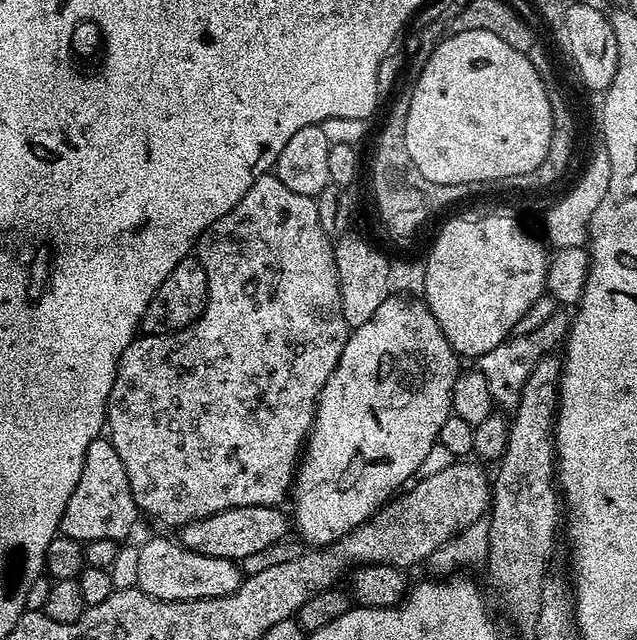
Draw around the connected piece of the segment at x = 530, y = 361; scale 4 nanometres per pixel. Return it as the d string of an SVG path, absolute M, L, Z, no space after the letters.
M551 297L541 298L528 313L527 323L532 323L532 328L526 334L516 334L504 340L488 354L477 357L476 368L480 371L490 389L491 398L495 407L501 411L514 412L519 404L521 390L527 382L534 366L541 357L549 353L556 342L565 337L570 318L569 311L564 309L559 301Z

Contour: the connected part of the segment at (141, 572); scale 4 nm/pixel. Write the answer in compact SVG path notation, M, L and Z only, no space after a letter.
M156 536L145 544L141 543L139 550L136 587L159 600L197 600L229 596L234 594L234 590L238 590L242 579L239 563L200 554L175 539L172 541L164 536Z

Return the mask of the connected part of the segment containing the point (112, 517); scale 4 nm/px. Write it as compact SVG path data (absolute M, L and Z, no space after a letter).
M97 438L86 446L86 456L82 462L82 474L78 474L78 486L66 502L66 510L60 519L60 532L81 542L106 538L123 541L123 536L132 532L136 524L138 509L134 494L130 490L130 478L126 478L126 466L118 458L111 439Z

